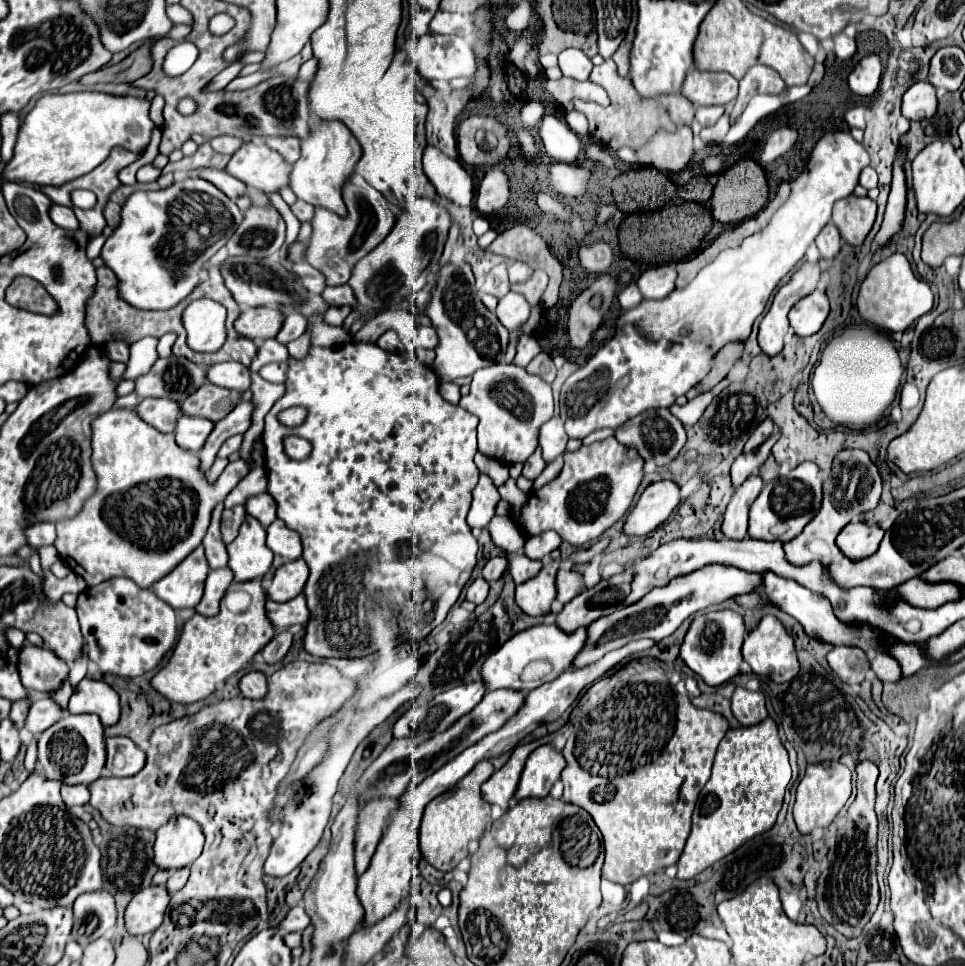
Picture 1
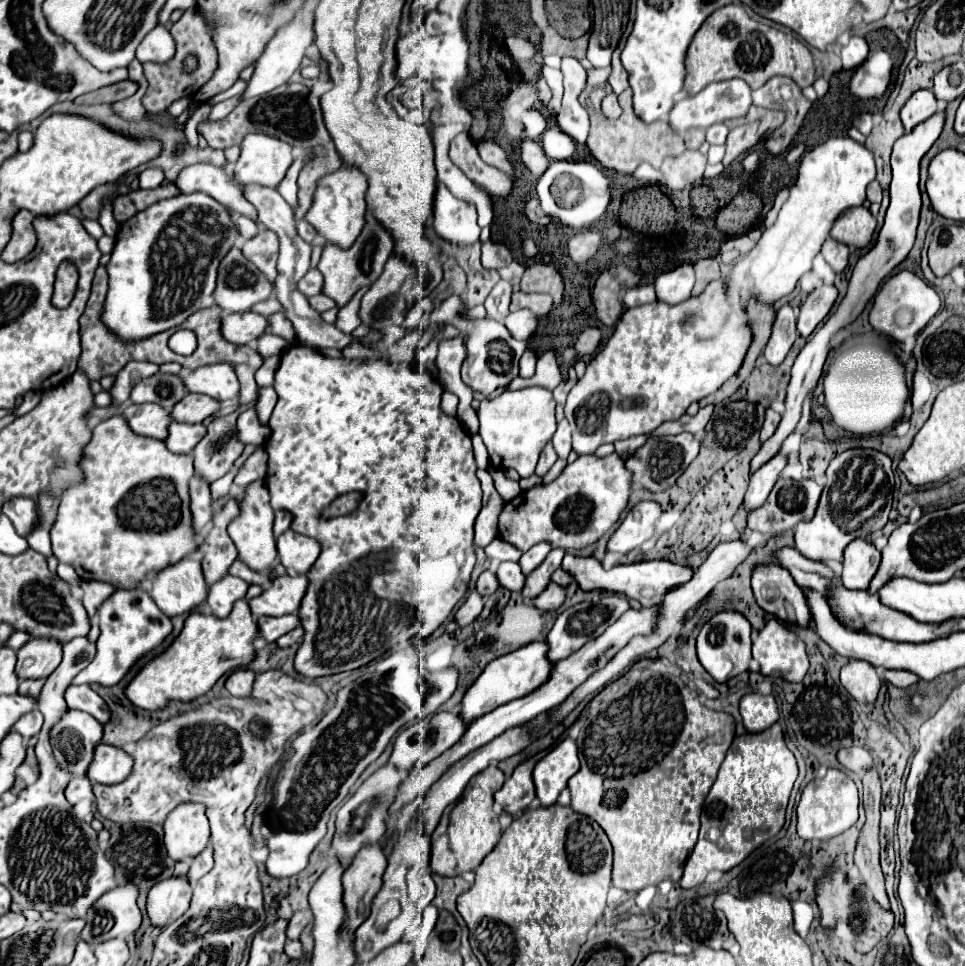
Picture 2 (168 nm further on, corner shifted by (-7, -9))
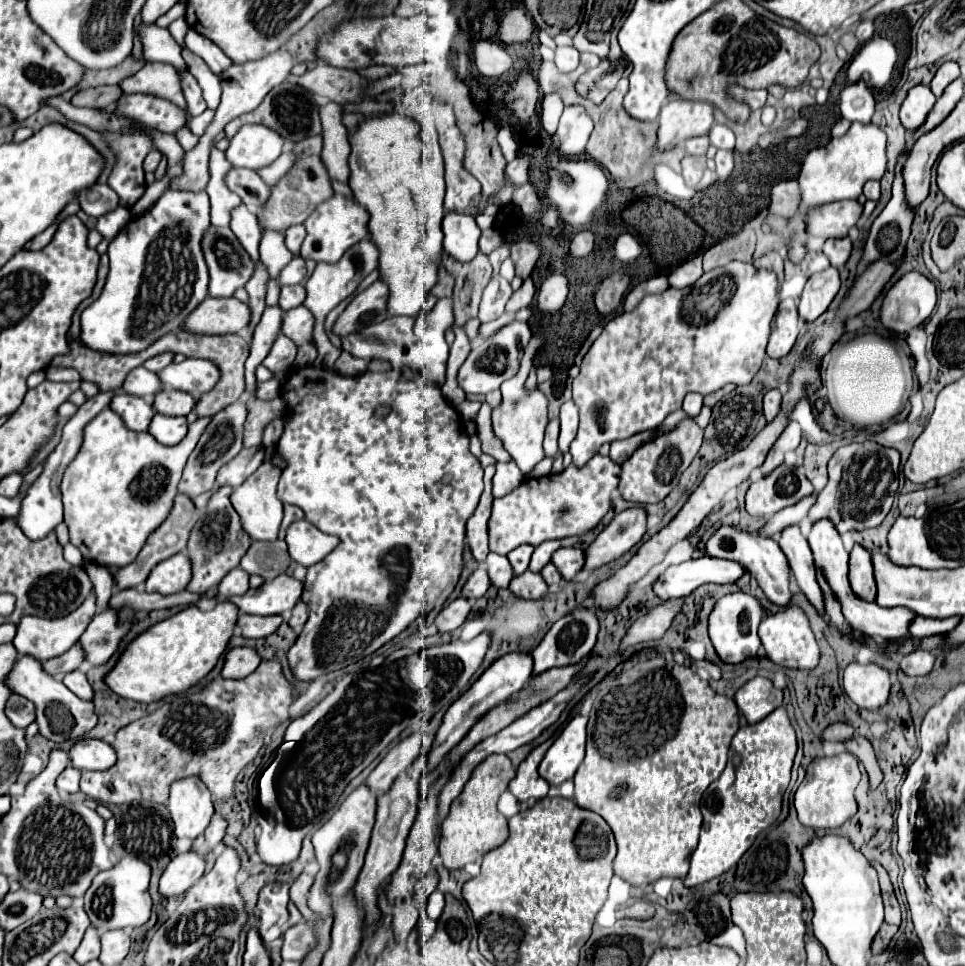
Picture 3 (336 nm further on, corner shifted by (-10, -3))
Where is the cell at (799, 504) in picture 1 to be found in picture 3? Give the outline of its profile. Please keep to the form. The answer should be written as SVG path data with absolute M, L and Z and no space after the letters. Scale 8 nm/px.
M781 464L767 478L755 480L747 490L747 512L769 518L775 512L813 494L813 484L797 468Z

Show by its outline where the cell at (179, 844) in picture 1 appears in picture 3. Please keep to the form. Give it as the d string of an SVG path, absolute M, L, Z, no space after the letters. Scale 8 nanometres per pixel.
M183 778L173 782L167 808L177 838L195 840L205 832L213 816L211 794L197 778Z

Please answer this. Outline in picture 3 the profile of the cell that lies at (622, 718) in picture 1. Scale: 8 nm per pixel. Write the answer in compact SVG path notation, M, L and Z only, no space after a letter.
M643 650L643 652L635 654L627 664L617 666L615 672L611 672L597 686L595 704L593 704L593 710L589 714L589 724L587 724L587 754L585 754L585 760L579 766L577 774L573 777L575 784L574 802L577 802L581 808L597 812L611 826L611 830L615 834L615 842L617 842L617 856L615 856L615 862L613 862L615 874L621 876L623 880L627 880L633 886L651 884L651 882L655 882L663 876L685 878L685 874L689 870L689 856L698 844L701 830L701 796L707 790L707 786L713 780L717 780L719 774L723 772L731 738L735 736L735 732L739 728L739 708L731 698L715 694L711 690L711 686L705 680L701 680L689 666L679 666L675 660L667 660L665 656L655 654L655 652L651 656L649 654L651 654L649 650Z

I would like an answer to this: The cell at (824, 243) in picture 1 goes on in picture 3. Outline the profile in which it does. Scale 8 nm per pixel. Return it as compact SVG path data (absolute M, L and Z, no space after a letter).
M829 238L823 246L823 252L829 258L831 266L843 268L851 254L851 240L849 238Z

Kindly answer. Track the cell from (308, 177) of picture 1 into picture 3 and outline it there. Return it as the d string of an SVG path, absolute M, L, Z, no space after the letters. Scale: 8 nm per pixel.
M333 194L327 202L319 204L313 214L305 220L307 238L301 246L301 258L313 258L315 262L337 262L347 248L357 244L359 240L367 238L367 210L355 202L355 198L347 198L343 194Z

